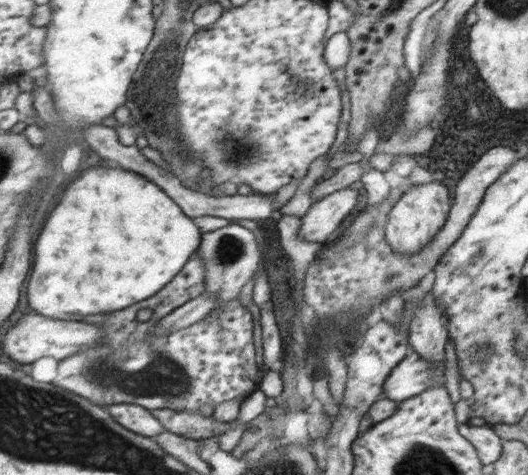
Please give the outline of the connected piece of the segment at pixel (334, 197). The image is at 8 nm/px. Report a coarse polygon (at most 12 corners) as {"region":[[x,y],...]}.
{"region":[[346,187],[311,205],[299,238],[326,243],[357,205]]}

